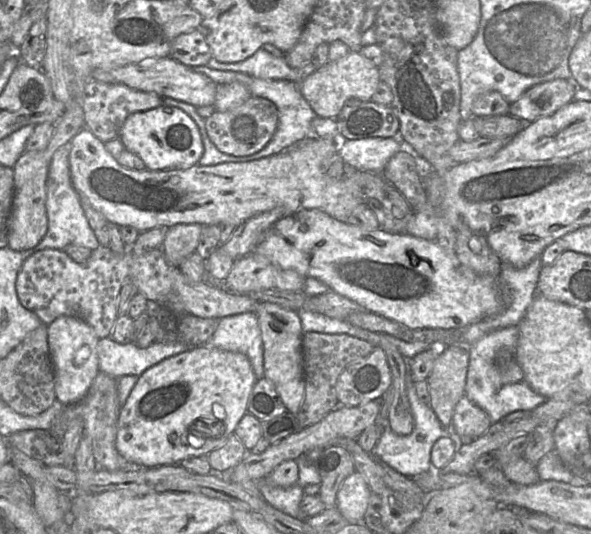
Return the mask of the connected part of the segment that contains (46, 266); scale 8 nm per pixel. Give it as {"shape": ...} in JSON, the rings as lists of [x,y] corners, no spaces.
{"shape":[[[99,246],[97,249],[91,252],[91,255],[87,259],[87,261],[81,264],[73,261],[63,250],[51,249],[51,248],[43,249],[43,250],[33,253],[24,261],[16,279],[16,292],[17,292],[18,299],[20,303],[22,304],[22,306],[30,310],[31,312],[33,312],[39,318],[42,324],[48,326],[50,323],[52,323],[56,318],[60,316],[75,316],[84,320],[94,330],[97,337],[101,339],[101,338],[110,337],[115,321],[118,317],[119,294],[120,294],[121,287],[125,281],[131,281],[138,288],[138,293],[143,294],[149,300],[149,302],[161,303],[164,306],[166,306],[168,309],[170,309],[171,311],[173,310],[175,315],[191,314],[193,316],[200,317],[200,318],[220,319],[220,318],[231,316],[231,315],[236,315],[236,314],[241,314],[241,313],[246,313],[246,312],[255,312],[257,305],[258,305],[258,302],[252,299],[251,297],[249,297],[247,294],[234,293],[234,292],[226,290],[224,287],[210,284],[207,281],[201,281],[201,282],[196,282],[196,283],[189,281],[186,278],[186,276],[181,272],[181,270],[179,269],[179,266],[173,266],[168,263],[161,247],[148,250],[142,253],[133,253],[131,249],[127,247],[126,252],[124,252],[123,254],[117,254],[113,252],[112,250],[110,250],[108,247]]]}

